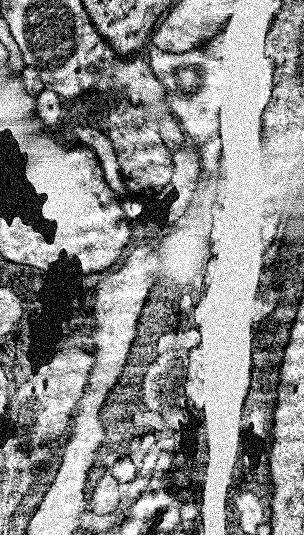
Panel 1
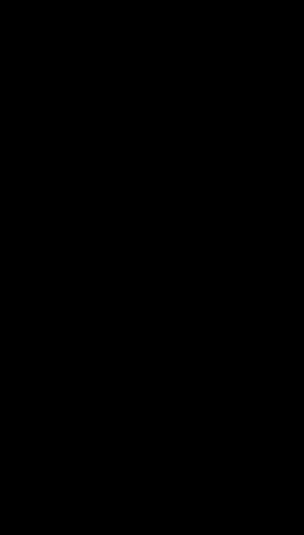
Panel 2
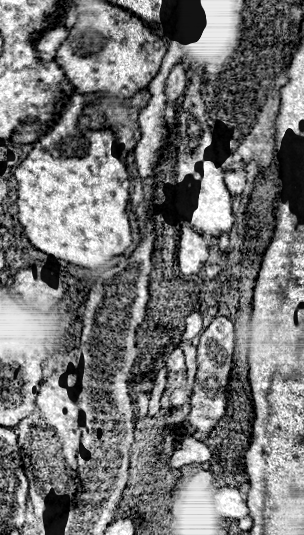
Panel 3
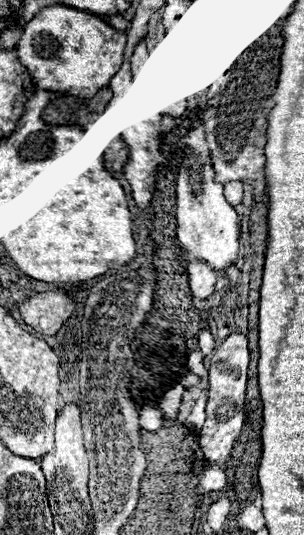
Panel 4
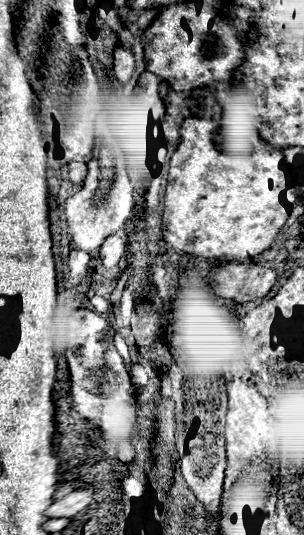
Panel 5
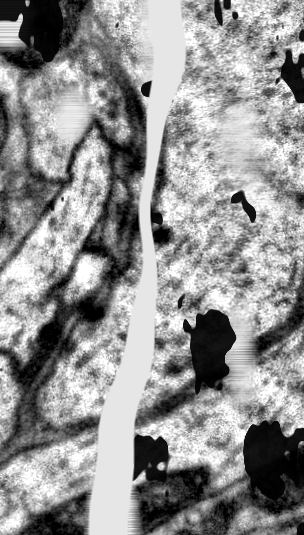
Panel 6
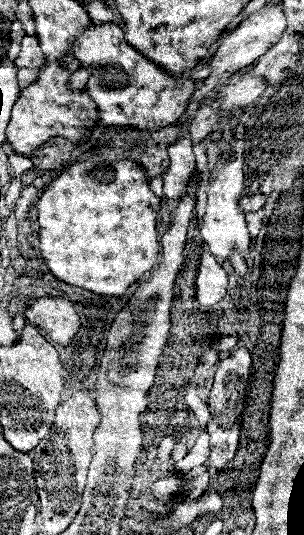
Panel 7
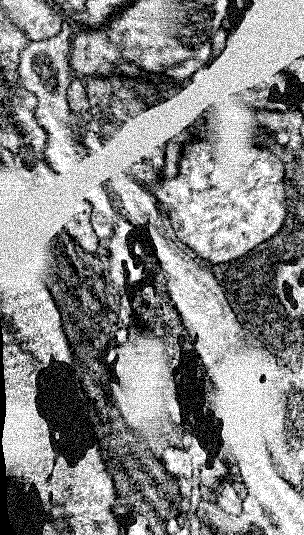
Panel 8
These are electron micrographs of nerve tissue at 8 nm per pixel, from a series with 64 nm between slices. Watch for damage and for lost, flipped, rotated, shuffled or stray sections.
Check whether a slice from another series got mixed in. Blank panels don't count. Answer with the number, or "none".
6

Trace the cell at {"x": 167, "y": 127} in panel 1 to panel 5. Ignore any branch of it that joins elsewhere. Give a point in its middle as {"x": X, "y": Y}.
{"x": 123, "y": 61}

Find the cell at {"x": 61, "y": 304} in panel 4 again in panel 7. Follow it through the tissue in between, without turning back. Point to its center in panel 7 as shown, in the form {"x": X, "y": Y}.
{"x": 59, "y": 319}

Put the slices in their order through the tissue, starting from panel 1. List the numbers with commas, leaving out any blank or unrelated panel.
1, 8, 7, 3, 4, 5

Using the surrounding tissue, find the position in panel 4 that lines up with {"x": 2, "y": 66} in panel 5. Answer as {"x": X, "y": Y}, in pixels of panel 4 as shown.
{"x": 288, "y": 96}

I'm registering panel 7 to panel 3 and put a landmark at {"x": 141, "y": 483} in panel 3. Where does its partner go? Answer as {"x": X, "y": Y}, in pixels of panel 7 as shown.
{"x": 144, "y": 523}

